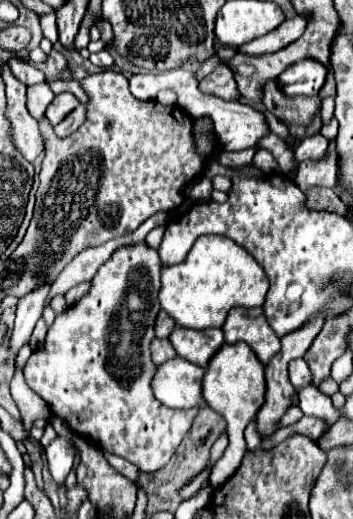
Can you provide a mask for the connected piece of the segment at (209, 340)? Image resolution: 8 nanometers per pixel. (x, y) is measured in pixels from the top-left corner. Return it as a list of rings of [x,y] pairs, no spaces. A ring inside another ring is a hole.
[[[176,327],[168,337],[172,347],[176,349],[178,357],[206,367],[212,355],[224,345],[222,329],[186,329]]]

